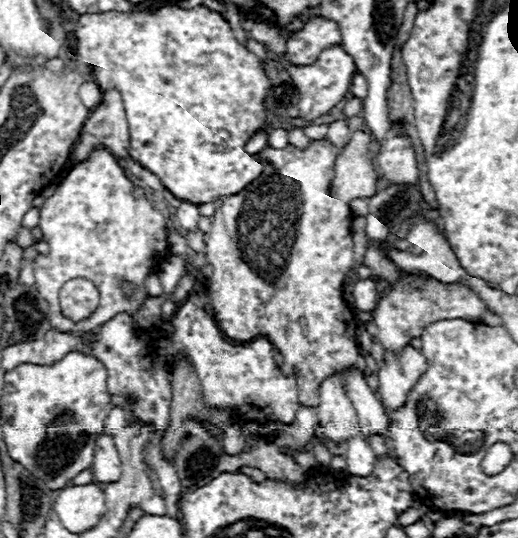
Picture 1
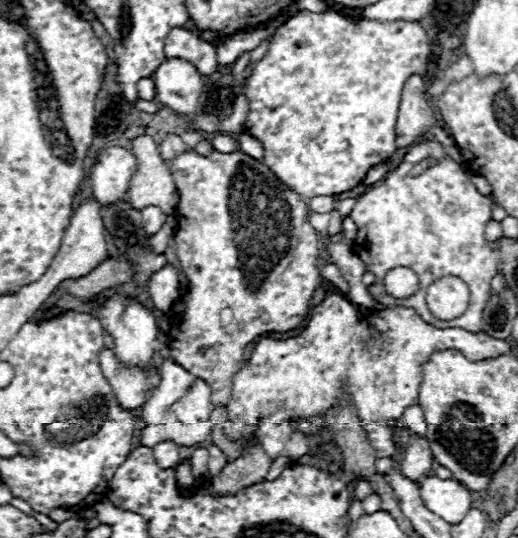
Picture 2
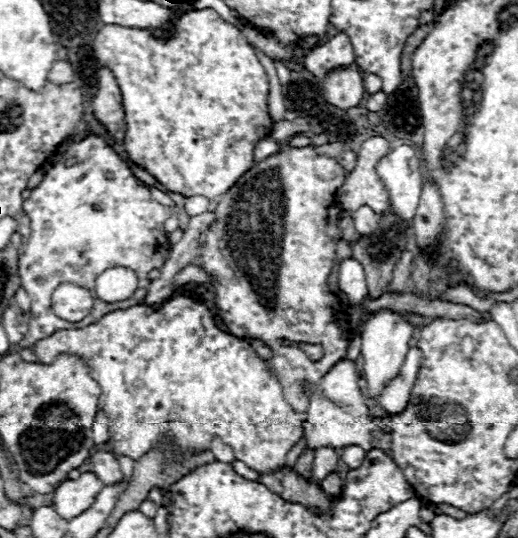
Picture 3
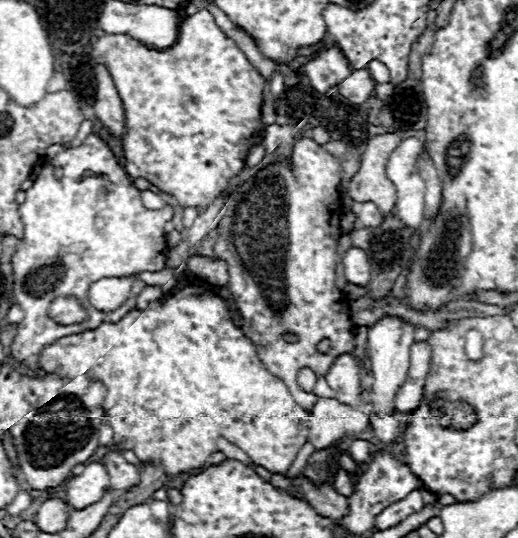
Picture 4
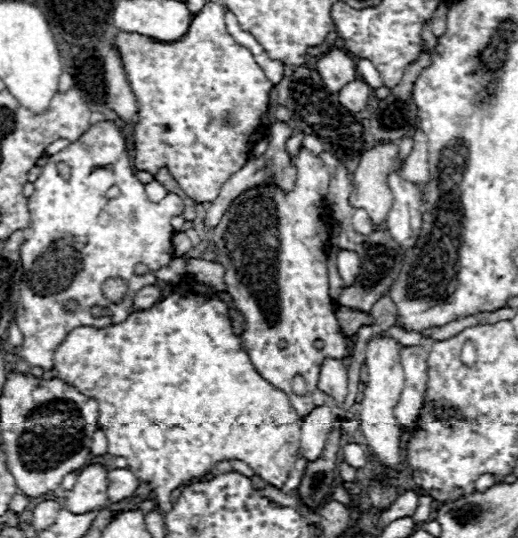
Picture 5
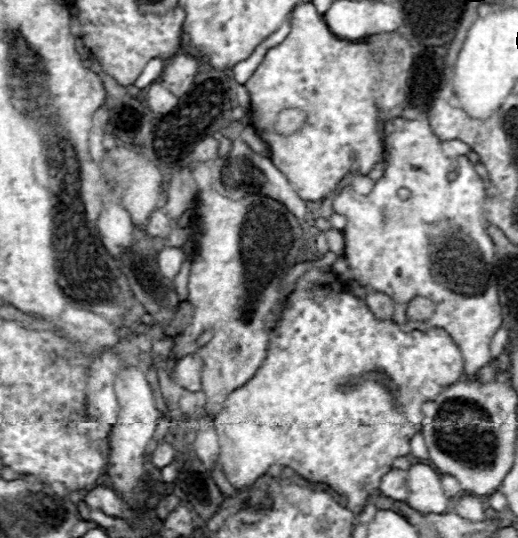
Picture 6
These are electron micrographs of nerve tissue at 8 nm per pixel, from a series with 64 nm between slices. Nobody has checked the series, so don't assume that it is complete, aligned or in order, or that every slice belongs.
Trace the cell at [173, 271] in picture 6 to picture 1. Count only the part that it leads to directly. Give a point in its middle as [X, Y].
[365, 292]

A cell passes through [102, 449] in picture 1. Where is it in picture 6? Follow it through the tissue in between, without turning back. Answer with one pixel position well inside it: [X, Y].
[392, 486]

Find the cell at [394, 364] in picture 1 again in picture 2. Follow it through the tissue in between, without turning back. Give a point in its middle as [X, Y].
[126, 386]

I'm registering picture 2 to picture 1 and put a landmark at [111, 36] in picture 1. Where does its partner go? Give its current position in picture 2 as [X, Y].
[396, 41]

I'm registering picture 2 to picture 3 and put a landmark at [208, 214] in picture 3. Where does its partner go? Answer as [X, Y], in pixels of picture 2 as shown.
[309, 214]

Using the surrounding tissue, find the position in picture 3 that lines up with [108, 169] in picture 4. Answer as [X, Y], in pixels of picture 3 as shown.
[114, 163]

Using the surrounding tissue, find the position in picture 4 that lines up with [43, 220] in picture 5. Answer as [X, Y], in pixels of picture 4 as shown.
[37, 226]

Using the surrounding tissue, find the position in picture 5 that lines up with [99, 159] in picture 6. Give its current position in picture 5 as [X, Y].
[418, 159]

